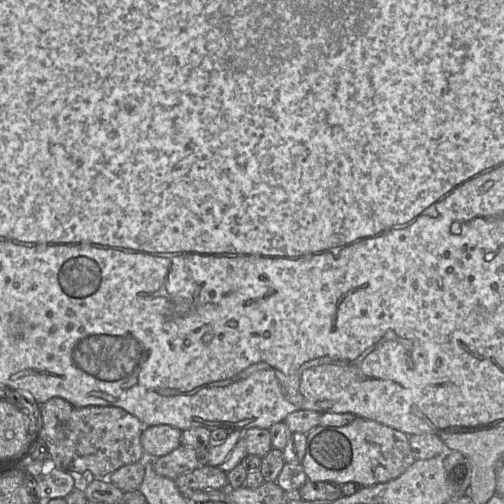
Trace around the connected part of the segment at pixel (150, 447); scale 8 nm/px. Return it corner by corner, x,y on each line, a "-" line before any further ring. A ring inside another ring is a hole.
170,425
144,427
141,444
146,457
159,458
167,455
182,443
182,431

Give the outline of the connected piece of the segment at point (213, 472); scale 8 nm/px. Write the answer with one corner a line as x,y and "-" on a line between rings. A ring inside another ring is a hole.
208,464
180,475
174,479
174,482
179,491
187,489
229,489
227,473

